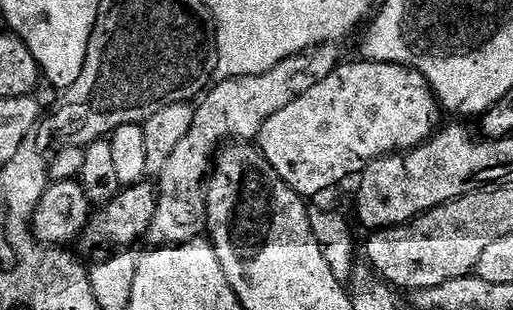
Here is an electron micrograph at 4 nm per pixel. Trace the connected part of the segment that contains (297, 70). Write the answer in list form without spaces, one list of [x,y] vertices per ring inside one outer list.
[[[337,43],[317,44],[316,47],[309,48],[306,52],[290,56],[284,62],[272,66],[272,70],[268,70],[264,74],[218,80],[197,101],[192,130],[188,130],[187,136],[177,144],[176,150],[172,150],[168,162],[164,165],[164,170],[156,178],[158,201],[148,237],[149,243],[152,242],[151,245],[187,244],[189,240],[197,240],[203,235],[206,226],[206,190],[204,185],[212,172],[212,157],[227,141],[253,141],[260,134],[264,122],[269,116],[276,114],[276,110],[284,110],[284,106],[288,106],[288,102],[296,102],[296,98],[300,98],[300,94],[308,94],[308,90],[312,90],[312,86],[316,86],[316,82],[324,82],[324,78],[328,78],[328,74],[332,74],[332,70],[338,68],[340,63],[338,48]]]

